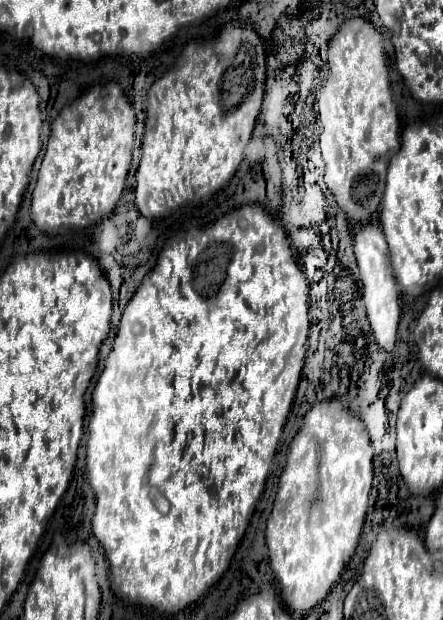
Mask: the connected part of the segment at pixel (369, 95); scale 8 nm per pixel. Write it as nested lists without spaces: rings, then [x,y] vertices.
[[[351,17],[341,23],[327,51],[329,79],[323,95],[319,97],[319,117],[323,123],[323,133],[319,137],[323,161],[325,161],[325,183],[333,193],[341,211],[353,223],[367,223],[379,211],[385,175],[391,157],[399,151],[399,115],[393,103],[393,93],[389,87],[387,55],[383,49],[383,35],[365,17]]]

